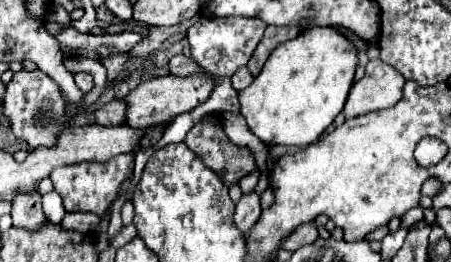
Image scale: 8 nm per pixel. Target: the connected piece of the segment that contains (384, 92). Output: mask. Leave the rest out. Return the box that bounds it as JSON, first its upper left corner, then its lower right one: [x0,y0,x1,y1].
[344,60,404,118]

